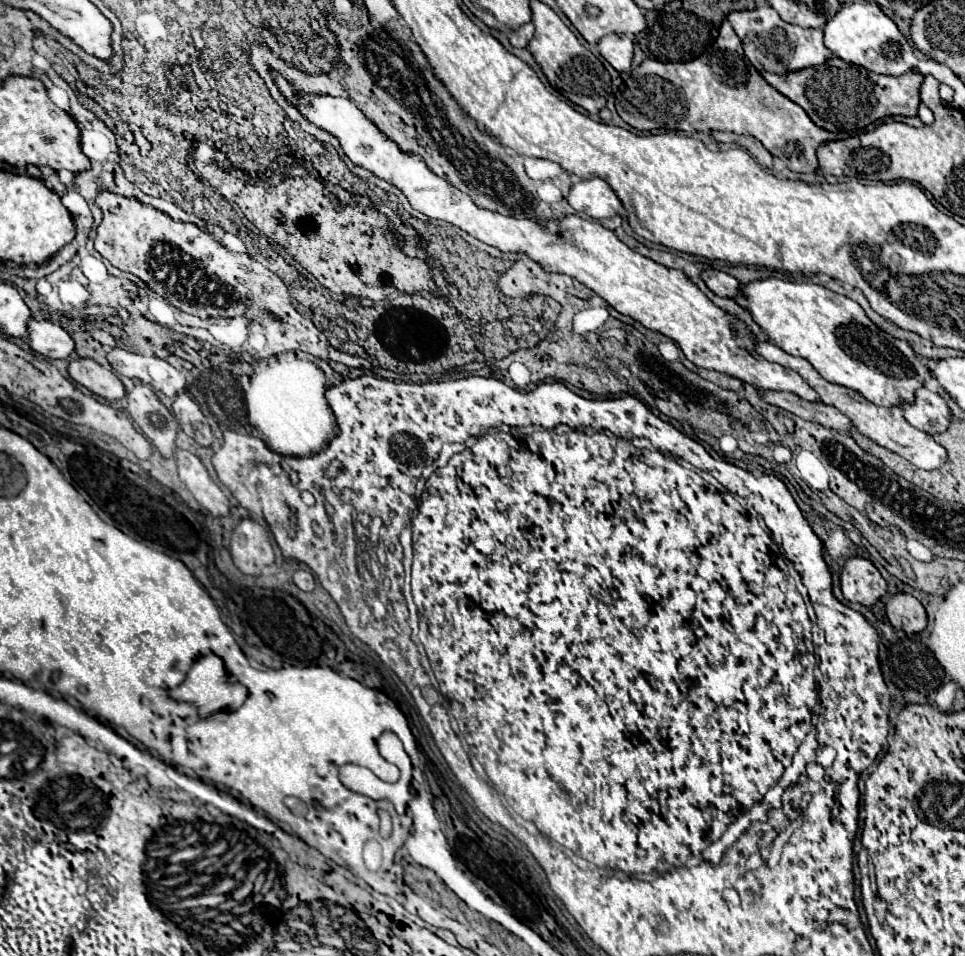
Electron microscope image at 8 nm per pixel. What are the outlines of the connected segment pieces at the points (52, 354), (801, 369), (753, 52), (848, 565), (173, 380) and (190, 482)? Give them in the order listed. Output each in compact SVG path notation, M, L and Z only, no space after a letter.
M29 320L29 346L45 358L69 358L73 352L73 338L51 320Z
M755 340L755 352L759 356L763 356L765 360L769 362L777 362L785 368L791 368L795 370L821 398L823 404L829 404L833 408L837 408L839 412L843 412L843 416L847 416L851 420L851 424L855 424L855 430L861 432L863 436L867 436L869 440L873 440L875 444L903 456L905 460L909 460L911 464L915 464L917 468L921 470L935 470L939 466L945 464L947 460L947 452L943 446L939 446L927 432L921 432L917 428L913 428L901 414L901 408L899 406L891 406L891 408L885 408L885 406L877 406L877 404L871 404L865 396L859 396L859 392L851 390L851 388L845 388L845 386L839 386L839 384L833 384L833 382L827 382L805 358L797 358L797 356L791 356L787 352L783 352L779 346L771 344L771 342L759 342Z
M771 6L731 12L727 20L735 28L737 36L741 38L745 46L747 58L755 64L757 70L771 70L775 74L787 74L787 72L795 72L807 66L823 64L827 58L833 56L833 52L823 44L823 32L819 28L801 28L801 26L787 24L779 18L779 14Z
M849 558L841 570L841 590L849 602L871 606L887 592L887 582L871 560Z
M113 348L107 354L109 364L127 378L139 378L143 384L151 384L165 396L175 396L185 388L185 376L161 358L147 358L121 348Z
M177 450L175 458L177 458L179 478L185 482L195 500L203 508L207 508L213 516L229 514L229 500L223 494L223 490L211 480L203 462L189 450Z

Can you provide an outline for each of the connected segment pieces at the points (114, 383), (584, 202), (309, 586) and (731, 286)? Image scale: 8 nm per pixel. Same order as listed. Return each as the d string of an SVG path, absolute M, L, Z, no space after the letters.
M73 358L69 364L69 376L75 382L83 384L93 394L97 394L109 402L125 396L125 388L121 384L121 380L111 370L99 366L91 358Z
M601 178L575 182L569 192L569 204L577 212L583 212L589 218L597 218L597 220L625 216L625 208L621 200L615 196L613 188Z
M297 570L295 576L293 576L293 582L295 582L301 590L305 590L305 592L311 592L311 590L315 588L313 576L311 576L309 572L305 572L305 570Z
M707 268L701 272L701 278L707 284L707 288L713 290L717 296L727 296L727 298L739 296L739 282L721 270Z

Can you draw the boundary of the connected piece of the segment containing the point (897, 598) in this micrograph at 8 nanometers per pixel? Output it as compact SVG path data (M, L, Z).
M895 594L885 606L891 626L903 630L905 634L917 634L927 626L927 616L923 604L911 594Z

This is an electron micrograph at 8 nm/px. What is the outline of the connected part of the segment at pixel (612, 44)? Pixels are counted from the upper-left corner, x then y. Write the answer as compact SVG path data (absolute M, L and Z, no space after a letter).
M607 34L599 40L599 54L617 70L617 72L631 72L633 60L633 40L625 34Z

